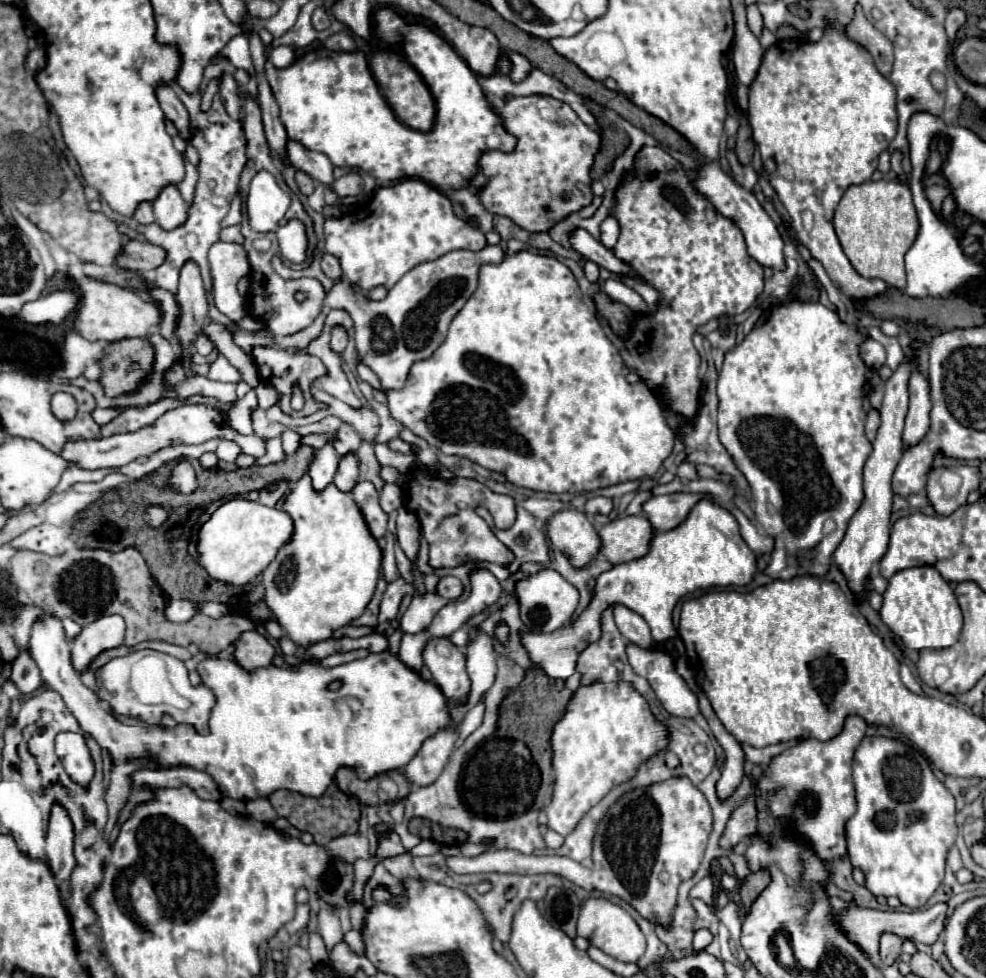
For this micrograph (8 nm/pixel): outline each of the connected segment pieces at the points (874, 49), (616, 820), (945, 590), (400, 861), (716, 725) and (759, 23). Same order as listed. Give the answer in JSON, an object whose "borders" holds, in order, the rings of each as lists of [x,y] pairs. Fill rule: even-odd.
{"borders":[[[[857,5],[857,9],[855,9],[855,19],[847,25],[847,33],[849,33],[849,37],[859,35],[859,41],[871,53],[877,69],[881,71],[881,75],[887,77],[893,69],[893,45],[881,31],[877,31],[867,21],[861,5]]],[[[673,777],[663,783],[655,783],[647,789],[637,789],[633,793],[623,795],[609,811],[607,815],[599,821],[597,833],[593,839],[593,867],[579,867],[579,863],[573,863],[567,857],[557,857],[557,855],[547,855],[547,857],[537,857],[537,855],[523,855],[517,851],[505,851],[505,849],[491,849],[485,851],[477,857],[463,857],[463,855],[453,855],[447,857],[447,867],[455,873],[555,873],[565,877],[577,887],[583,887],[587,891],[597,889],[603,893],[613,893],[627,901],[635,911],[639,911],[641,917],[645,917],[651,923],[657,923],[665,929],[669,929],[673,911],[677,907],[677,889],[681,881],[691,879],[703,859],[703,851],[707,845],[711,833],[711,809],[705,799],[705,795],[687,779],[687,777]]],[[[929,565],[897,571],[883,593],[883,607],[879,609],[881,621],[901,637],[907,649],[945,649],[951,647],[961,633],[963,615],[949,583]]],[[[397,855],[391,859],[385,859],[385,869],[397,877],[397,879],[405,879],[405,877],[415,877],[415,869],[411,863],[411,855]]],[[[681,653],[679,659],[677,659],[677,669],[679,669],[679,673],[683,671],[681,677],[687,681],[687,685],[691,687],[691,691],[697,695],[697,699],[699,699],[699,709],[701,709],[703,717],[707,719],[707,723],[709,723],[709,727],[711,727],[711,733],[715,735],[715,739],[719,741],[719,745],[721,745],[723,751],[725,751],[723,775],[721,775],[721,779],[719,779],[719,783],[717,783],[717,793],[719,793],[721,799],[725,799],[725,797],[729,797],[729,795],[735,791],[735,787],[737,787],[737,785],[741,783],[741,779],[743,779],[745,753],[743,753],[739,741],[737,741],[731,733],[727,733],[727,731],[723,729],[723,725],[721,725],[721,721],[715,717],[715,713],[713,713],[713,709],[711,709],[709,699],[705,697],[705,693],[703,693],[701,689],[697,689],[697,683],[695,683],[695,679],[693,679],[693,673],[687,669],[687,661],[685,661],[685,655],[683,655],[683,653]]],[[[749,5],[747,7],[747,25],[751,29],[753,35],[761,35],[761,29],[763,29],[763,19],[761,19],[761,13],[757,9],[757,5]]]]}

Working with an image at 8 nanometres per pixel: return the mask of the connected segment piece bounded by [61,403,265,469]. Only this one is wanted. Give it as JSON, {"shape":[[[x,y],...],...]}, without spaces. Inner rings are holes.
{"shape":[[[185,403],[179,405],[177,409],[171,409],[167,413],[163,413],[155,423],[141,427],[137,431],[131,433],[123,433],[123,435],[113,435],[107,439],[93,439],[93,441],[71,441],[63,447],[61,457],[71,461],[77,467],[83,469],[99,469],[99,467],[121,467],[127,465],[131,461],[135,461],[137,457],[149,457],[159,449],[171,447],[171,445],[199,445],[211,439],[229,439],[235,441],[243,453],[253,455],[253,457],[261,457],[265,453],[265,441],[259,437],[241,437],[241,433],[233,433],[233,429],[225,429],[225,425],[221,425],[221,417],[225,417],[217,407],[207,405],[207,403]]]}

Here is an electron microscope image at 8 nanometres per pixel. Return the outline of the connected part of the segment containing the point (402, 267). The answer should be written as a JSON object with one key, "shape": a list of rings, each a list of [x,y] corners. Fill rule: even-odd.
{"shape":[[[405,179],[395,185],[381,187],[375,191],[371,203],[363,211],[355,215],[343,215],[343,217],[325,221],[327,253],[339,259],[345,279],[363,291],[371,291],[375,287],[385,287],[389,291],[409,269],[413,269],[419,263],[439,259],[441,255],[449,251],[457,251],[457,249],[479,251],[485,245],[487,245],[487,239],[483,231],[459,219],[451,209],[451,201],[443,193],[439,193],[435,187],[427,185],[421,179]]]}

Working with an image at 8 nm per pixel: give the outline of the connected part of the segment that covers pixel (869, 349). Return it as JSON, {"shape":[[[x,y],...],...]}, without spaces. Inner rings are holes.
{"shape":[[[871,337],[865,339],[865,343],[861,345],[859,355],[861,355],[863,363],[865,363],[869,369],[873,369],[873,371],[877,371],[881,365],[885,365],[885,349],[883,349],[881,343],[873,341]]]}

